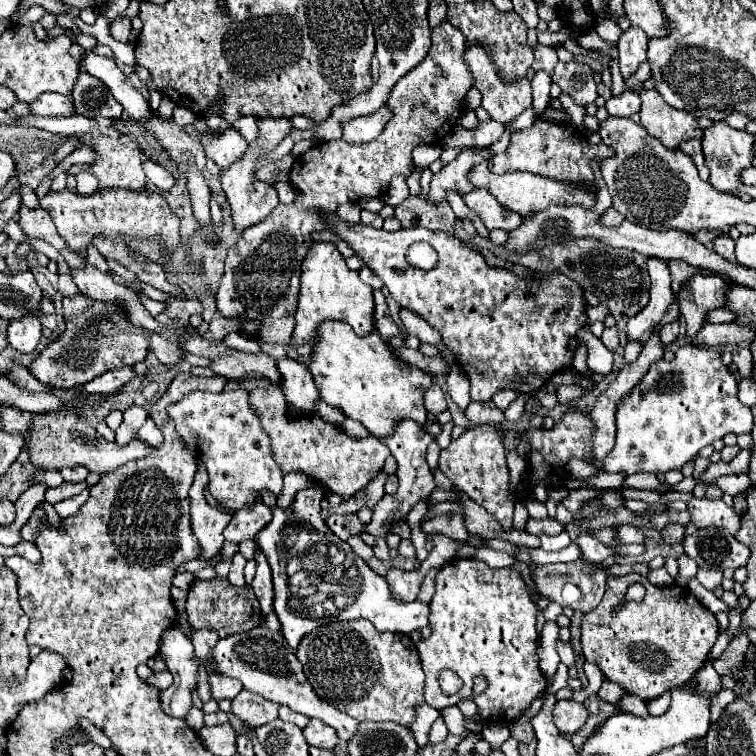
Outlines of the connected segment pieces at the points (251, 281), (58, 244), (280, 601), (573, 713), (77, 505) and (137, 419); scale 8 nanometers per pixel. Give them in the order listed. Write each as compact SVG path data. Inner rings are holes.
M447 19L431 29L431 49L427 57L409 71L399 83L393 87L387 105L393 109L393 119L383 127L381 135L367 143L347 143L347 141L333 141L321 143L319 147L311 147L307 153L295 159L289 179L291 185L297 189L297 199L291 205L279 203L267 219L243 231L239 241L229 249L225 259L225 275L221 279L217 291L217 309L225 317L239 315L241 319L259 319L263 323L261 337L269 343L287 343L293 327L295 327L295 311L297 311L297 291L299 291L299 275L301 275L301 261L311 245L311 231L325 231L325 221L313 213L315 209L335 211L341 203L355 203L363 197L383 197L387 193L389 181L395 173L409 173L409 157L415 145L421 143L439 143L457 123L461 113L465 111L465 95L471 89L471 75L461 59L465 51L465 35L457 27L453 27Z
M21 205L19 215L21 215L19 225L25 235L29 235L33 239L43 239L49 245L53 245L55 249L65 249L65 241L59 237L57 229L53 227L51 215L47 215L43 209L29 209L29 207Z
M317 487L297 491L289 507L271 507L273 519L257 535L259 549L265 553L273 571L273 607L281 621L281 633L285 635L287 643L297 649L299 641L307 633L321 627L321 623L333 621L367 619L375 625L377 631L393 631L405 635L409 635L413 629L425 627L429 617L429 605L423 601L395 601L385 583L385 577L377 575L359 555L351 551L349 543L339 539L321 519L321 499L323 493ZM293 557L299 559L299 569L295 569L299 573L291 573L287 569L287 563ZM293 575L305 581L291 581Z
M573 699L557 701L553 707L553 723L561 733L579 731L585 725L587 717L589 717L589 713L587 713L585 705L577 703Z
M81 491L79 495L75 497L69 497L69 499L63 499L61 503L55 505L55 511L61 515L61 517L71 517L71 515L77 515L81 511L81 505L85 505L85 501L89 499L89 491Z
M131 405L123 411L123 423L145 423L147 421L147 411L143 407Z

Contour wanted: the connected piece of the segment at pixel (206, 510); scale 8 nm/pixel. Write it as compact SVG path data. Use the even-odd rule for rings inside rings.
M203 463L197 467L195 481L191 485L189 497L191 497L191 527L195 531L195 537L201 543L201 559L211 559L221 547L223 547L223 529L229 525L231 515L225 511L215 511L213 505L205 501L205 491L209 485L209 475Z

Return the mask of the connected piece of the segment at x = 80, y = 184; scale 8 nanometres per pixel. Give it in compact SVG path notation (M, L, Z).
M79 173L76 180L77 192L82 195L90 195L98 187L98 180L91 173Z

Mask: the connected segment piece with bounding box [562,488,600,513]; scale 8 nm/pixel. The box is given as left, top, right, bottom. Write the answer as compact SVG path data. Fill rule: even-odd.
M581 488L578 490L571 490L569 495L562 501L562 504L571 512L577 512L582 505L590 499L598 498L600 495L599 491L588 490Z

